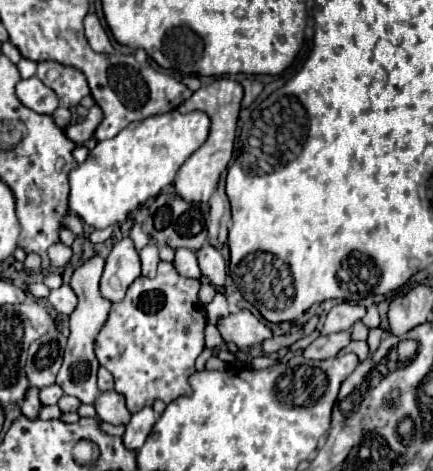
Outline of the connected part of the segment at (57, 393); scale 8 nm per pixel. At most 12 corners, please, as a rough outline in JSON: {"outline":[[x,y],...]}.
{"outline":[[57,384],[39,390],[43,406],[57,404],[63,390]]}

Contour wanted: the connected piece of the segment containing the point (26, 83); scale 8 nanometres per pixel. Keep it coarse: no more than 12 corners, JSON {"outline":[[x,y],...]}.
{"outline":[[37,76],[19,80],[15,94],[23,106],[53,114],[59,98]]}

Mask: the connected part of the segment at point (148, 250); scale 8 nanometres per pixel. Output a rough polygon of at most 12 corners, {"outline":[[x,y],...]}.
{"outline":[[155,244],[139,250],[141,274],[155,278],[159,250]]}

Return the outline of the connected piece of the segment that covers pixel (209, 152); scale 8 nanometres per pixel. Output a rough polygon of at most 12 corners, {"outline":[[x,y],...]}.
{"outline":[[221,78],[177,110],[203,110],[209,138],[179,168],[175,192],[207,202],[233,156],[243,88]]}

